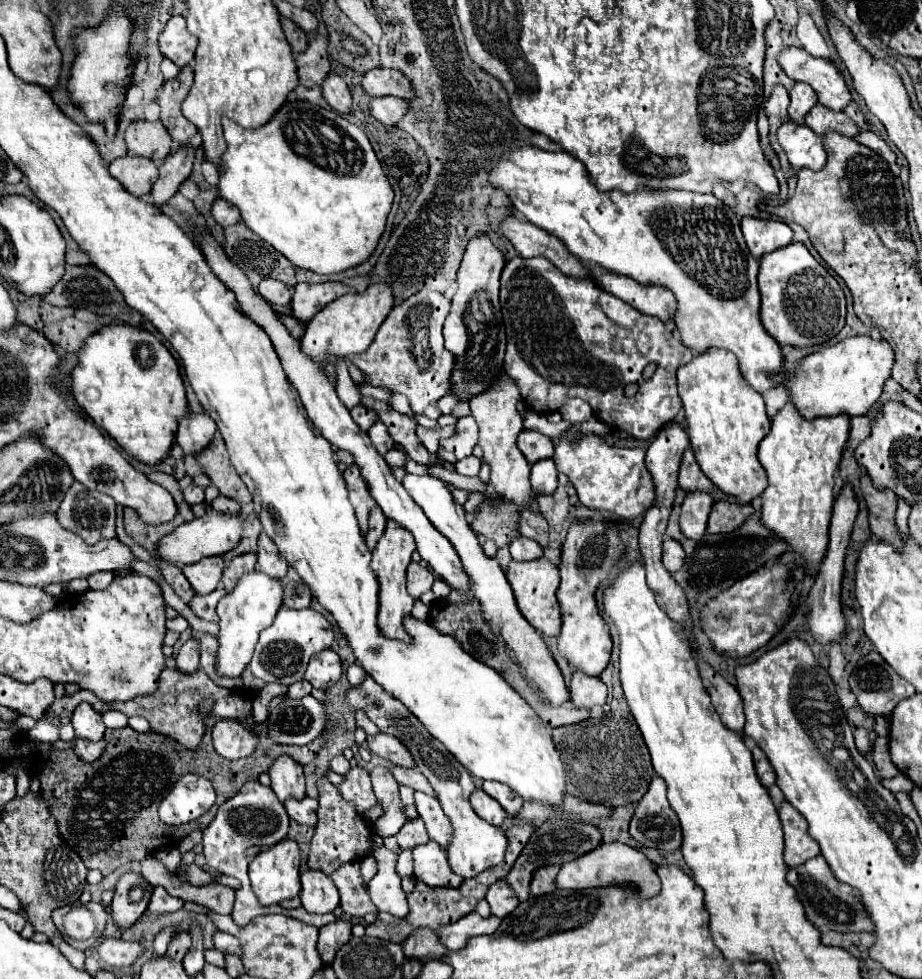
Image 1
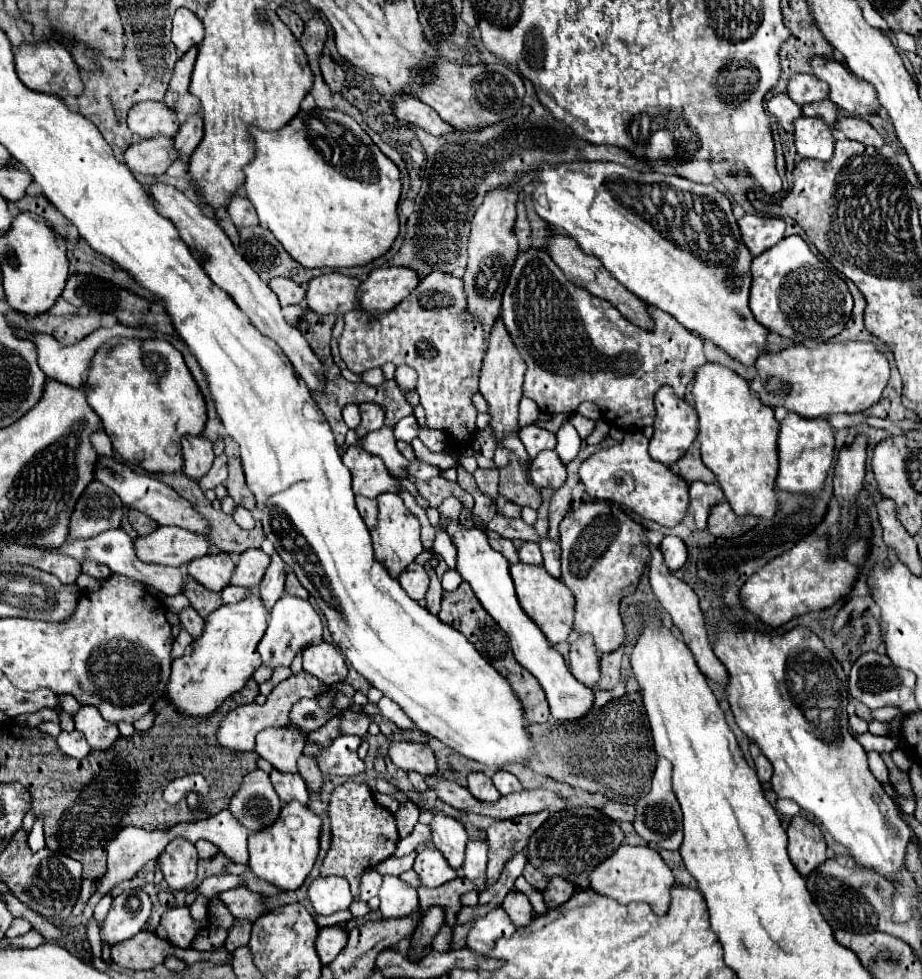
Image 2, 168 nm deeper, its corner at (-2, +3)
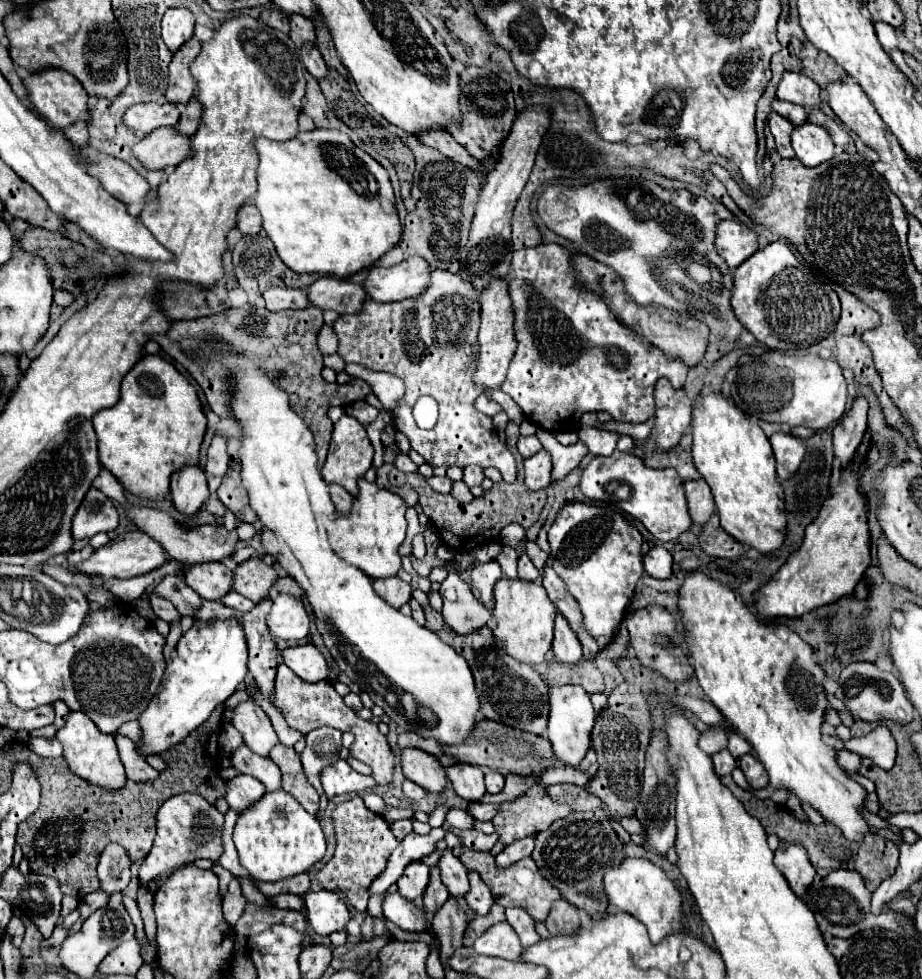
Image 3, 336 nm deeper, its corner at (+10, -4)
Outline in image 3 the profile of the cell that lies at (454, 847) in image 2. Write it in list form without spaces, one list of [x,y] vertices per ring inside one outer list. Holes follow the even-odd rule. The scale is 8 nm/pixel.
[[[446,851],[438,865],[442,871],[442,881],[448,887],[450,895],[464,897],[468,893],[468,869],[460,863],[460,859],[454,857],[452,851]]]

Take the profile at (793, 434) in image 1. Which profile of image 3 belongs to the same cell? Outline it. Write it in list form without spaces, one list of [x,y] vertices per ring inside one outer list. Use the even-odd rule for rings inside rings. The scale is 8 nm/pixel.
[[[776,431],[770,437],[770,443],[776,457],[778,479],[786,481],[786,477],[792,477],[792,473],[796,473],[800,461],[804,459],[804,443],[802,439],[790,435],[788,431]]]

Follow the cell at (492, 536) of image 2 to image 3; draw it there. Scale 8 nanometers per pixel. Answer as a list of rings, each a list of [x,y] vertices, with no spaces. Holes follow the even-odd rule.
[[[504,547],[502,553],[498,555],[498,563],[504,571],[506,577],[516,577],[516,563],[518,563],[518,553],[512,547]]]

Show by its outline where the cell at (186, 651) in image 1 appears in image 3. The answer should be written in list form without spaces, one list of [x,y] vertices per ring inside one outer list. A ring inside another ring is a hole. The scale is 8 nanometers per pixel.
[[[196,619],[194,625],[180,637],[176,647],[176,657],[166,667],[156,697],[138,717],[138,725],[142,731],[140,743],[136,743],[138,755],[140,757],[160,755],[178,745],[194,729],[198,729],[210,717],[210,713],[244,683],[244,677],[248,673],[246,661],[248,661],[248,649],[238,619],[226,619],[226,621]],[[192,707],[198,709],[194,717],[192,717]]]

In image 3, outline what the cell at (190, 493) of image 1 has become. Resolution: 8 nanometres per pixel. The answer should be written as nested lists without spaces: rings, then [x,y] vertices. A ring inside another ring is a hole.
[[[216,435],[212,439],[212,445],[208,449],[208,463],[206,463],[206,475],[208,477],[226,473],[226,467],[228,467],[226,443],[228,443],[228,437],[224,437],[224,435]]]

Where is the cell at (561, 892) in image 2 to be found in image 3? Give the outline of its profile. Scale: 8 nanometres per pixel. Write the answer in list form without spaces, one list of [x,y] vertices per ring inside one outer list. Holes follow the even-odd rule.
[[[566,899],[556,901],[556,905],[552,907],[552,913],[548,915],[546,927],[548,927],[550,935],[560,935],[560,933],[572,935],[576,929],[580,929],[578,909],[574,905],[570,905]]]

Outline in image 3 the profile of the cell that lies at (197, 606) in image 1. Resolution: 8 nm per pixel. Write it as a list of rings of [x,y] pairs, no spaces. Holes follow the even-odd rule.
[[[230,591],[228,595],[224,595],[222,603],[228,605],[228,607],[232,607],[232,609],[236,609],[238,613],[246,613],[246,611],[252,611],[256,607],[254,601],[248,601],[244,595],[240,595],[236,591]]]

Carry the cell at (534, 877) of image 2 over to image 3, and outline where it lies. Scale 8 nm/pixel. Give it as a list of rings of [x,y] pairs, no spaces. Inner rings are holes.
[[[464,847],[462,855],[460,855],[460,861],[468,869],[476,871],[482,877],[482,881],[490,887],[490,891],[492,891],[498,905],[502,905],[502,907],[520,907],[520,909],[528,911],[540,923],[546,921],[552,903],[562,897],[560,891],[556,887],[552,887],[538,873],[538,867],[536,867],[536,863],[532,859],[522,859],[522,861],[512,863],[510,867],[500,867],[500,865],[496,865],[496,859],[494,859],[494,855],[490,851],[472,851],[472,849]]]

